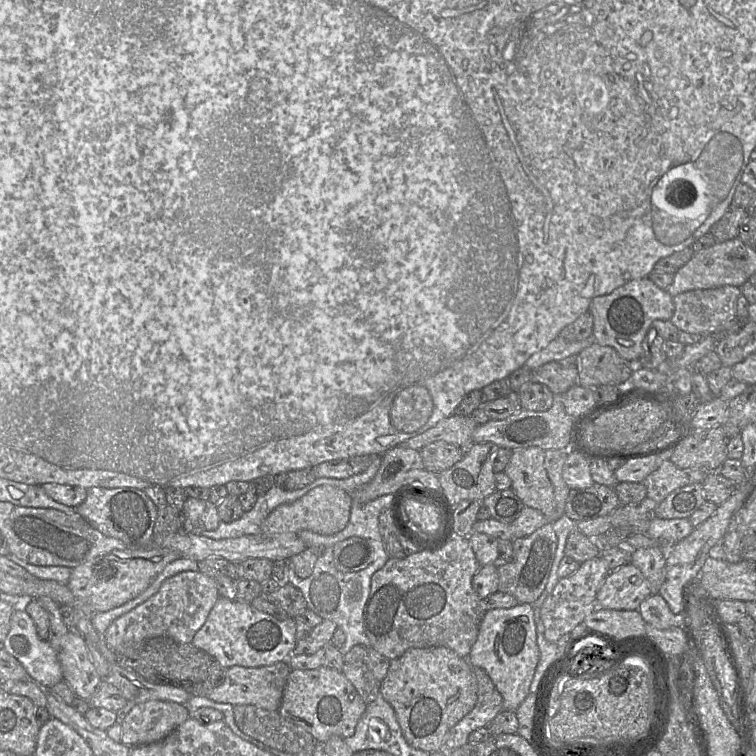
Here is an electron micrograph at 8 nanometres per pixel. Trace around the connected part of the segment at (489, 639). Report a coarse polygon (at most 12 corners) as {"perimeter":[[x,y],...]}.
{"perimeter":[[532,604],[485,612],[467,657],[515,711],[540,659]]}

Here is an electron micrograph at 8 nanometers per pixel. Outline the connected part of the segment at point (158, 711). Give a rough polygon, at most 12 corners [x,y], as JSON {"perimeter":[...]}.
{"perimeter":[[173,701],[135,704],[120,722],[120,743],[156,743],[188,718]]}

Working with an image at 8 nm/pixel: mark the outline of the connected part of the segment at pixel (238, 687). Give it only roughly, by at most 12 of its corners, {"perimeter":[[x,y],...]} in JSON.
{"perimeter":[[286,661],[232,666],[207,698],[278,711]]}

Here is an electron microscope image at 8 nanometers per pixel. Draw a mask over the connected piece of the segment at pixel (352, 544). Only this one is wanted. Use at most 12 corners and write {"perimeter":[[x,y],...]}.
{"perimeter":[[358,536],[332,547],[333,564],[343,573],[373,561],[370,543]]}

